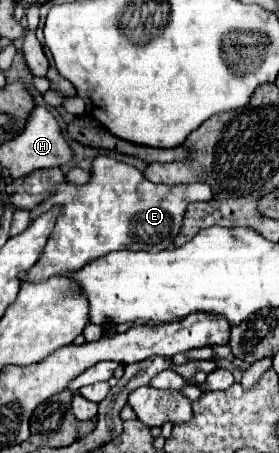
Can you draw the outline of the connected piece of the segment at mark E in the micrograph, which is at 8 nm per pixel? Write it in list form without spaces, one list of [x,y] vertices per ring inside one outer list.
[[[100,155],[94,159],[92,179],[86,185],[74,187],[74,185],[62,183],[36,211],[32,211],[32,213],[42,213],[42,211],[46,211],[46,207],[52,207],[52,205],[64,207],[64,211],[56,219],[54,231],[50,233],[48,243],[46,243],[40,259],[36,261],[36,265],[28,273],[22,275],[22,279],[40,283],[40,281],[48,281],[50,277],[56,277],[56,275],[74,273],[74,271],[80,271],[90,261],[94,261],[96,257],[108,255],[110,251],[120,251],[120,249],[162,251],[162,249],[170,249],[170,247],[174,247],[174,237],[182,229],[186,207],[190,203],[196,203],[196,201],[210,201],[212,197],[214,197],[212,189],[206,183],[188,183],[188,185],[152,183],[136,167],[122,163],[122,161],[116,161],[112,157]]]

